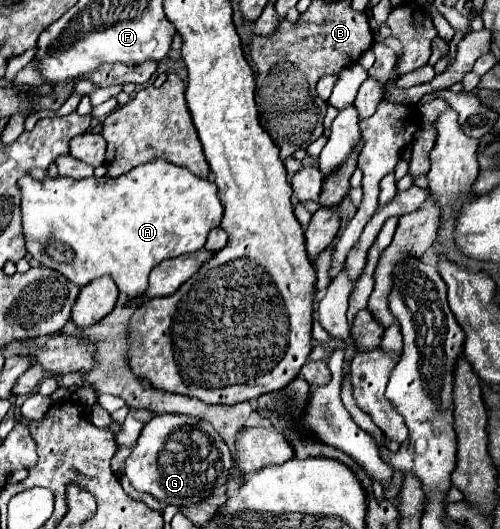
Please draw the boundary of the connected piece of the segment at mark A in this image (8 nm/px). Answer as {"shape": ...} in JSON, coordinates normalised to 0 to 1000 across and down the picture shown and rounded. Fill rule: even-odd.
{"shape":[[[308,301],[292,312],[264,319],[232,338],[140,338],[140,335],[88,335],[64,338],[48,331],[36,342],[44,369],[44,437],[52,474],[88,505],[112,509],[144,535],[168,543],[192,524],[224,520],[244,565],[272,565],[296,543],[296,520],[320,493],[356,486],[380,474],[396,474],[412,459],[420,433],[444,418],[444,384],[432,369],[428,342],[400,338],[368,316]]]}

